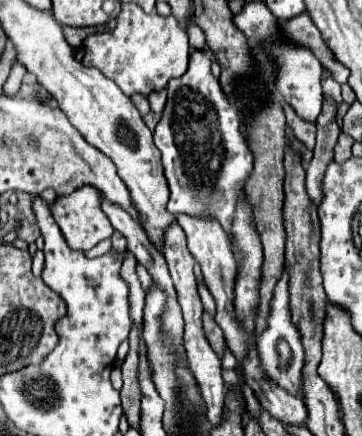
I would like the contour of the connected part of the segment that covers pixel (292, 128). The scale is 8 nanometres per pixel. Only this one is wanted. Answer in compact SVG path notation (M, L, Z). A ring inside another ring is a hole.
M281 100L281 104L283 104L283 110L285 110L285 118L287 118L289 132L291 132L295 138L299 138L307 148L313 148L313 146L315 146L315 124L301 120L301 118L291 110L291 106L285 106L283 100Z

